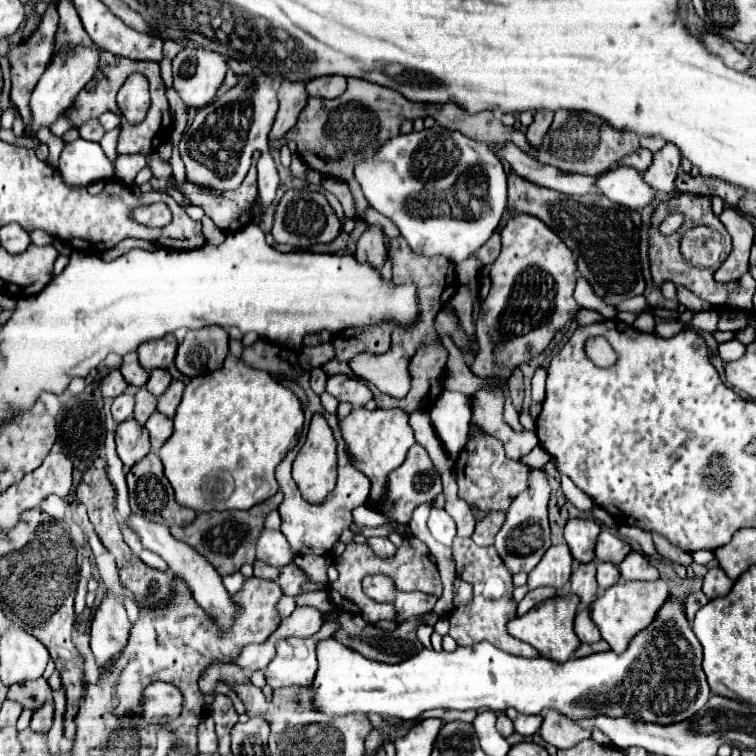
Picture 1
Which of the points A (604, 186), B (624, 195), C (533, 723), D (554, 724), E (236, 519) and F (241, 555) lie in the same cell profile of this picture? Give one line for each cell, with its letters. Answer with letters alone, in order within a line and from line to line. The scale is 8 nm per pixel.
A B
C
D
E F

